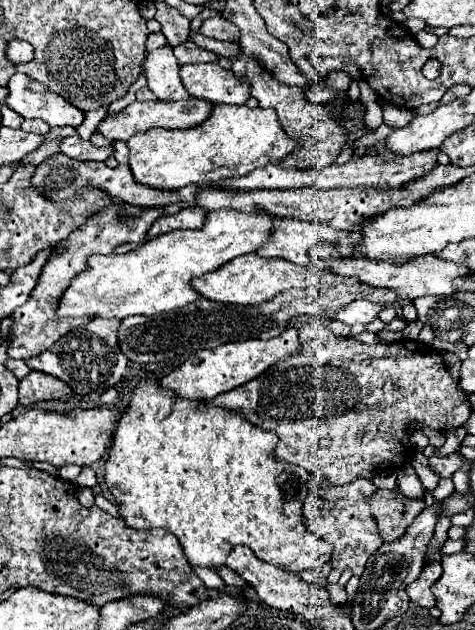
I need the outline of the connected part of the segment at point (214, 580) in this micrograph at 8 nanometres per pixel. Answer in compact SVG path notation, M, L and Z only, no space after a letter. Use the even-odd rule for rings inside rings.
M194 568L194 572L198 574L198 578L206 584L206 588L210 590L218 590L218 588L224 588L224 580L214 572L214 570L208 570L208 568Z

